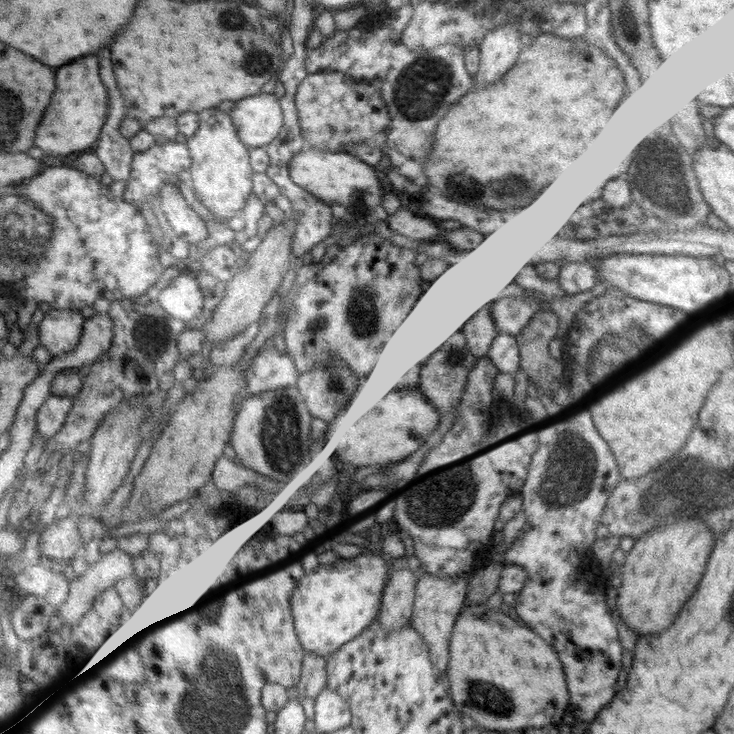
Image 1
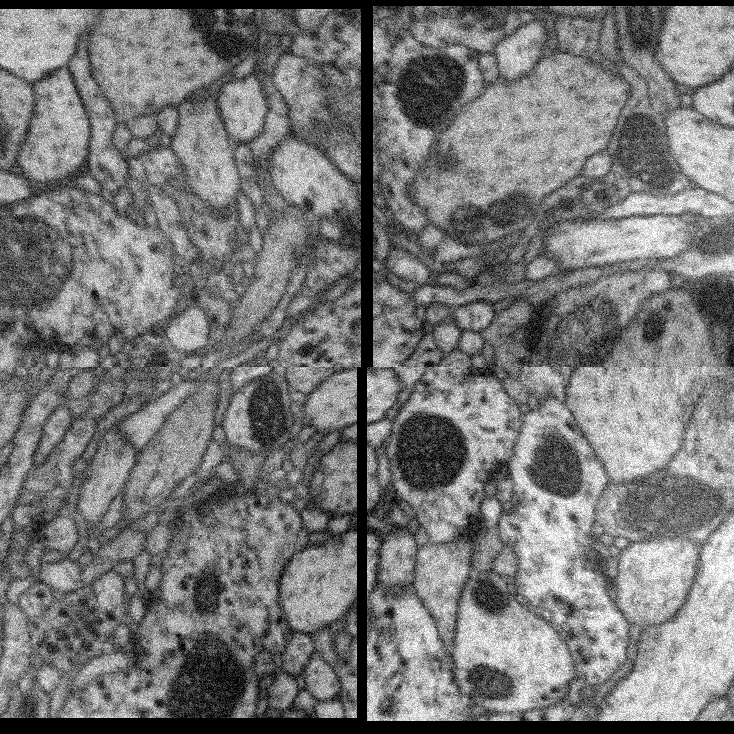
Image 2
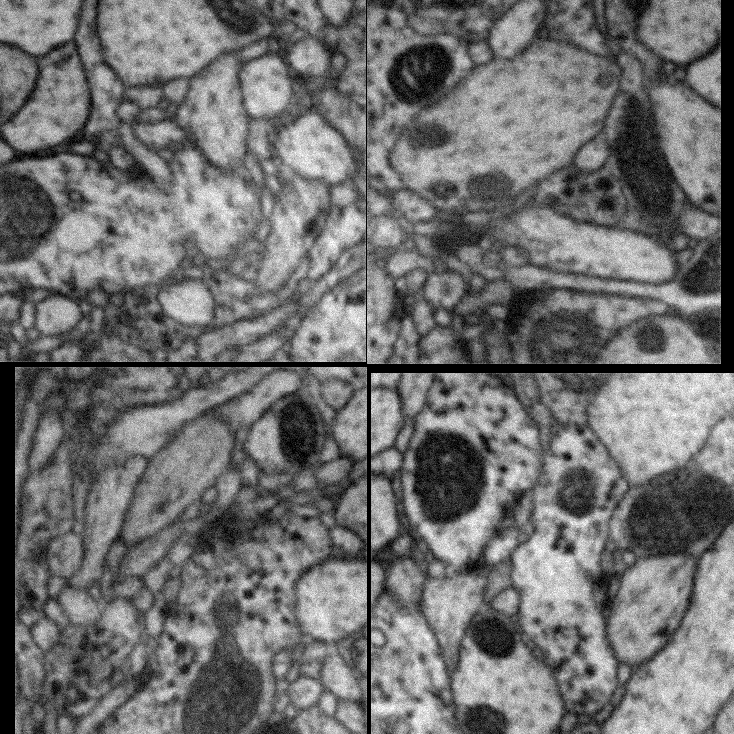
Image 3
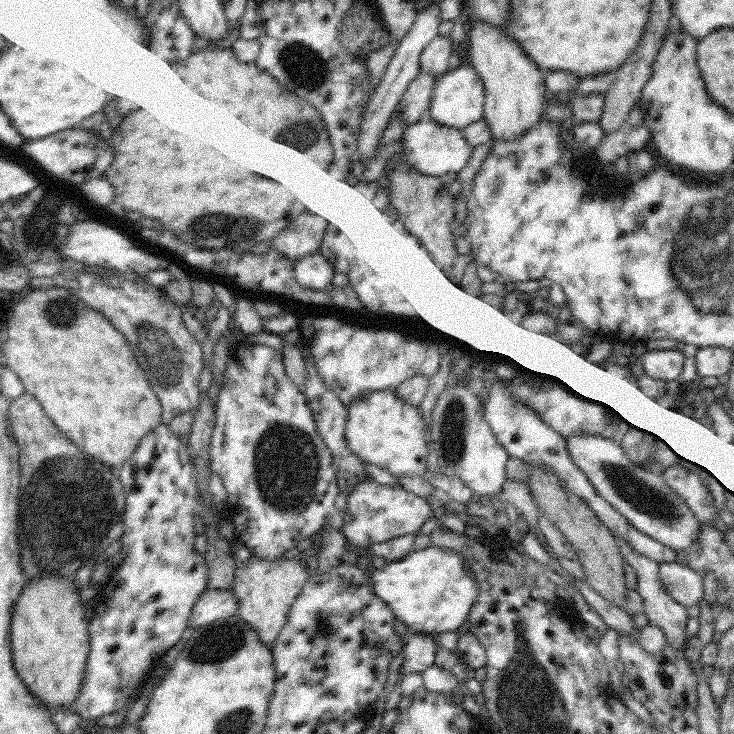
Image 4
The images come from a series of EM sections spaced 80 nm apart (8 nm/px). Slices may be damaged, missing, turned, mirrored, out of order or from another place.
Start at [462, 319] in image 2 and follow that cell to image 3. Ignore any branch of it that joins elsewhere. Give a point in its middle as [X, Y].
[446, 290]

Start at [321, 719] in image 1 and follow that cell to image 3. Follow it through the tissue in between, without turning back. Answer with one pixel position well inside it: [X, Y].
[339, 678]

